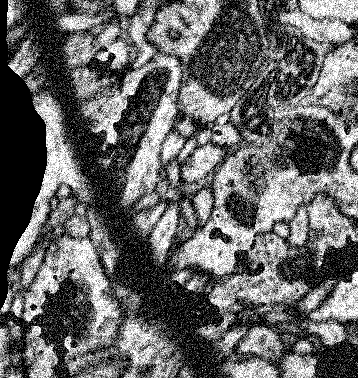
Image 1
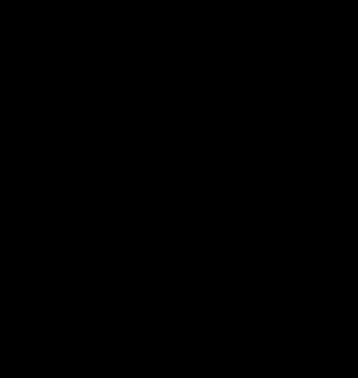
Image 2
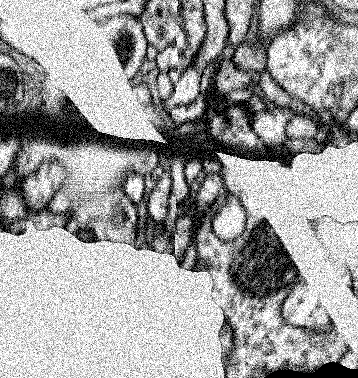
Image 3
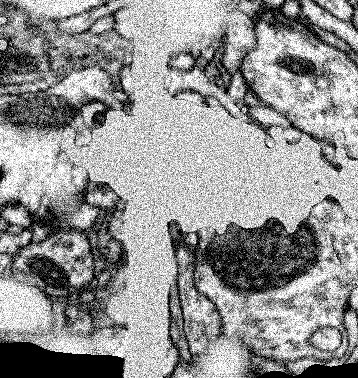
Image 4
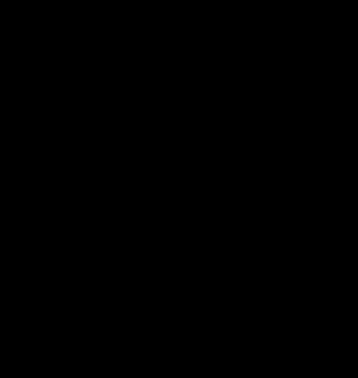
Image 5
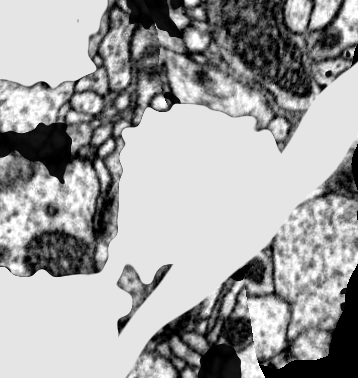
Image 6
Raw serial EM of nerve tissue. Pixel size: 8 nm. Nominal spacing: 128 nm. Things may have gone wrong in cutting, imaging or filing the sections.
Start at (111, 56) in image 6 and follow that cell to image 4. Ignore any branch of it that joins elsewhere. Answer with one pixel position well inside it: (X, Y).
(239, 35)

